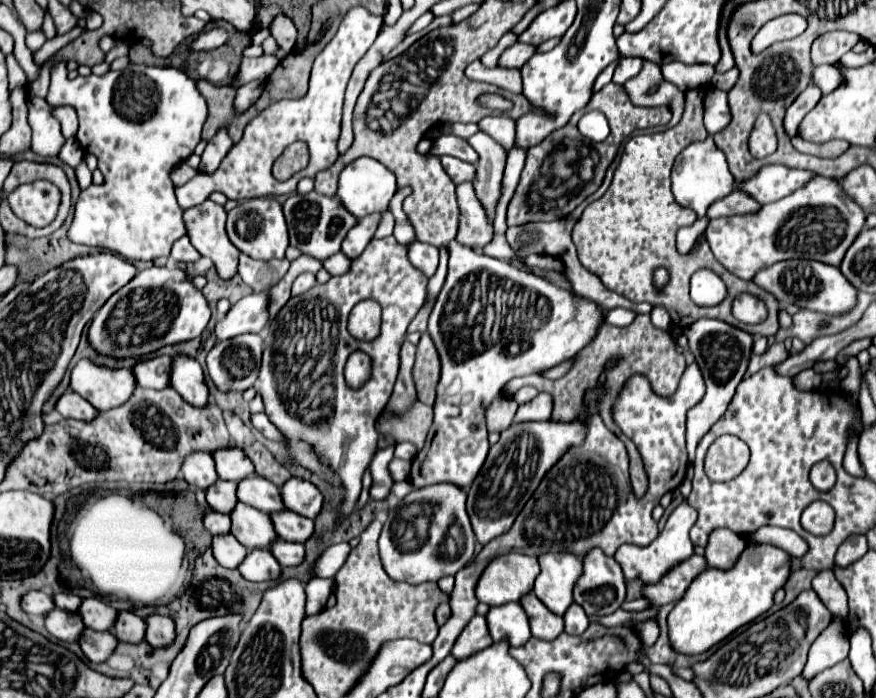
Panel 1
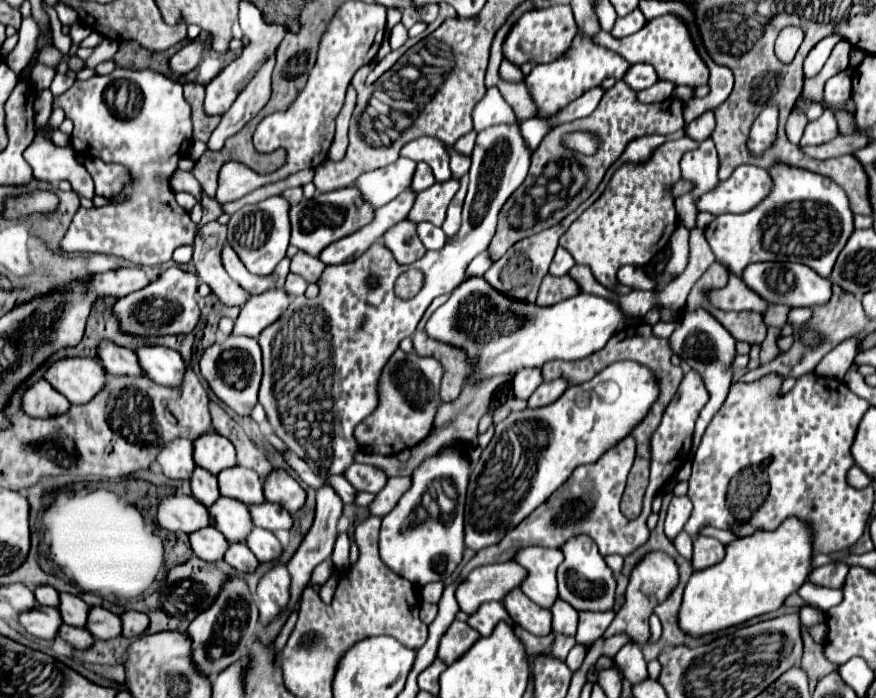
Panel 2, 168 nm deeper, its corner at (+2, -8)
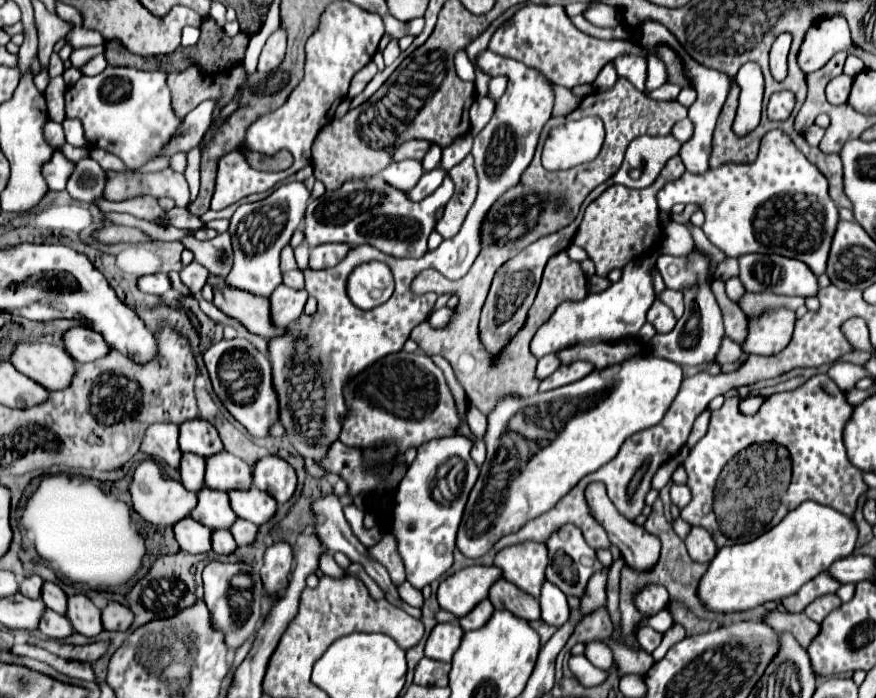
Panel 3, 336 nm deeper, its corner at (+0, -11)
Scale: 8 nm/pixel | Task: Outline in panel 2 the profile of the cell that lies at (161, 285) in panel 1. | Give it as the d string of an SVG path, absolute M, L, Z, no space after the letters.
M169 267L149 283L145 289L133 291L127 297L119 299L113 305L113 315L119 321L119 327L127 335L135 337L163 337L163 335L187 335L191 333L199 319L201 311L197 305L197 275L181 271L179 267Z

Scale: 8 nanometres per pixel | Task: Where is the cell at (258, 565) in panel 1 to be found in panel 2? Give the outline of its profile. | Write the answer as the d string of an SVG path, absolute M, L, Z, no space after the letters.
M245 543L229 545L229 551L225 553L225 563L229 563L239 573L255 573L259 567L259 561L253 557L251 549Z

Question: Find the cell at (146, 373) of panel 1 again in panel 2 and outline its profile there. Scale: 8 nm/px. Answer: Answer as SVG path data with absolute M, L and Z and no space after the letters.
M101 341L101 345L99 345L99 361L105 367L105 371L113 373L113 375L139 377L145 373L133 351L125 349L125 347L117 347L107 341Z

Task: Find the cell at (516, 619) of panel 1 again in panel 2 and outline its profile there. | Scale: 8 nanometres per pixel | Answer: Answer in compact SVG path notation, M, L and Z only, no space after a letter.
M493 601L493 603L481 605L481 609L477 613L473 613L467 623L473 629L477 629L483 637L489 637L493 633L493 629L497 627L499 621L505 621L507 625L513 627L513 621L511 621L509 613L505 611L505 607L501 603L497 603L497 601Z

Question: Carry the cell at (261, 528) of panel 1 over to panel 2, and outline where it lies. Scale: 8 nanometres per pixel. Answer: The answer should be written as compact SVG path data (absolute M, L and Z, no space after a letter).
M219 497L215 505L209 507L211 523L217 527L229 543L243 541L249 537L253 529L253 521L249 517L249 509L241 501L233 501L231 497Z

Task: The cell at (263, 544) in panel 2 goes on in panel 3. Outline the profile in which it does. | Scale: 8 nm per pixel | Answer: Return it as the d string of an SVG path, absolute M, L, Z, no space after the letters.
M237 518L229 532L233 534L233 538L235 538L235 542L237 542L239 546L247 546L247 544L251 544L251 542L255 540L257 526L255 526L255 524L251 524L251 522L247 522L247 520Z

